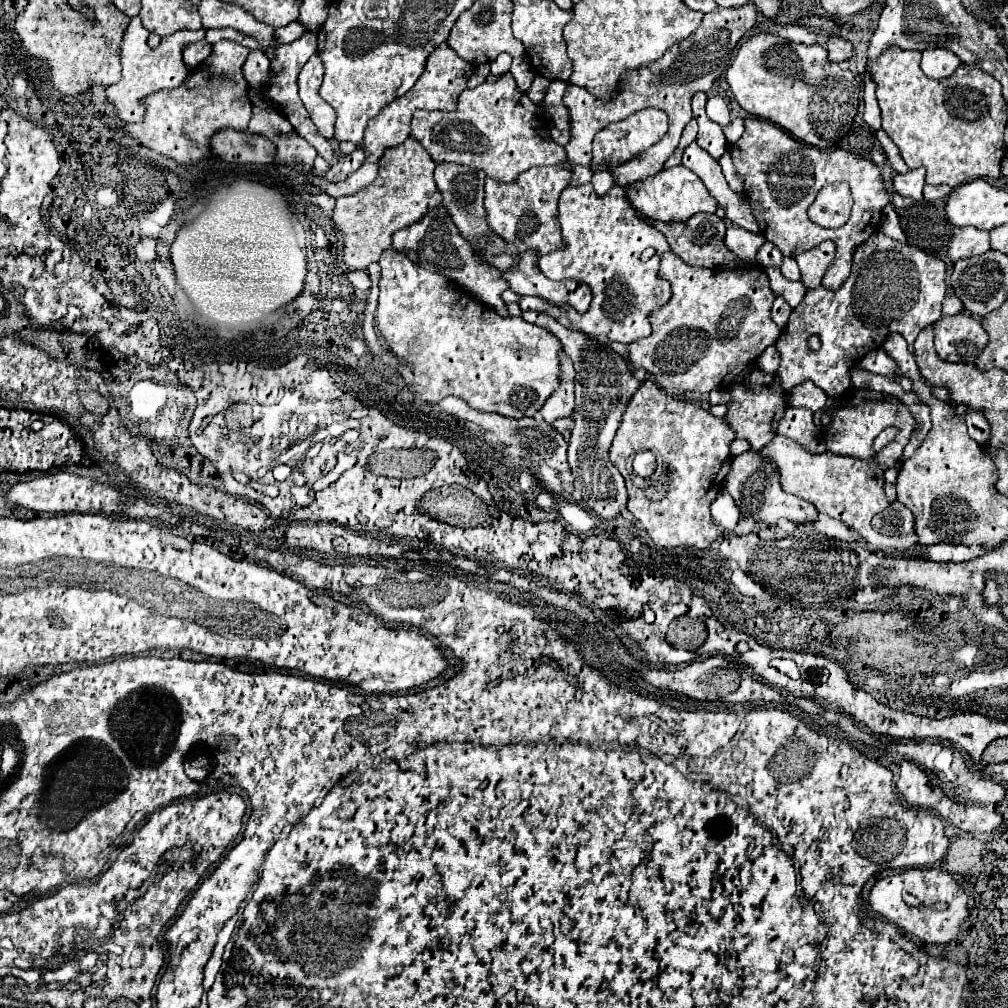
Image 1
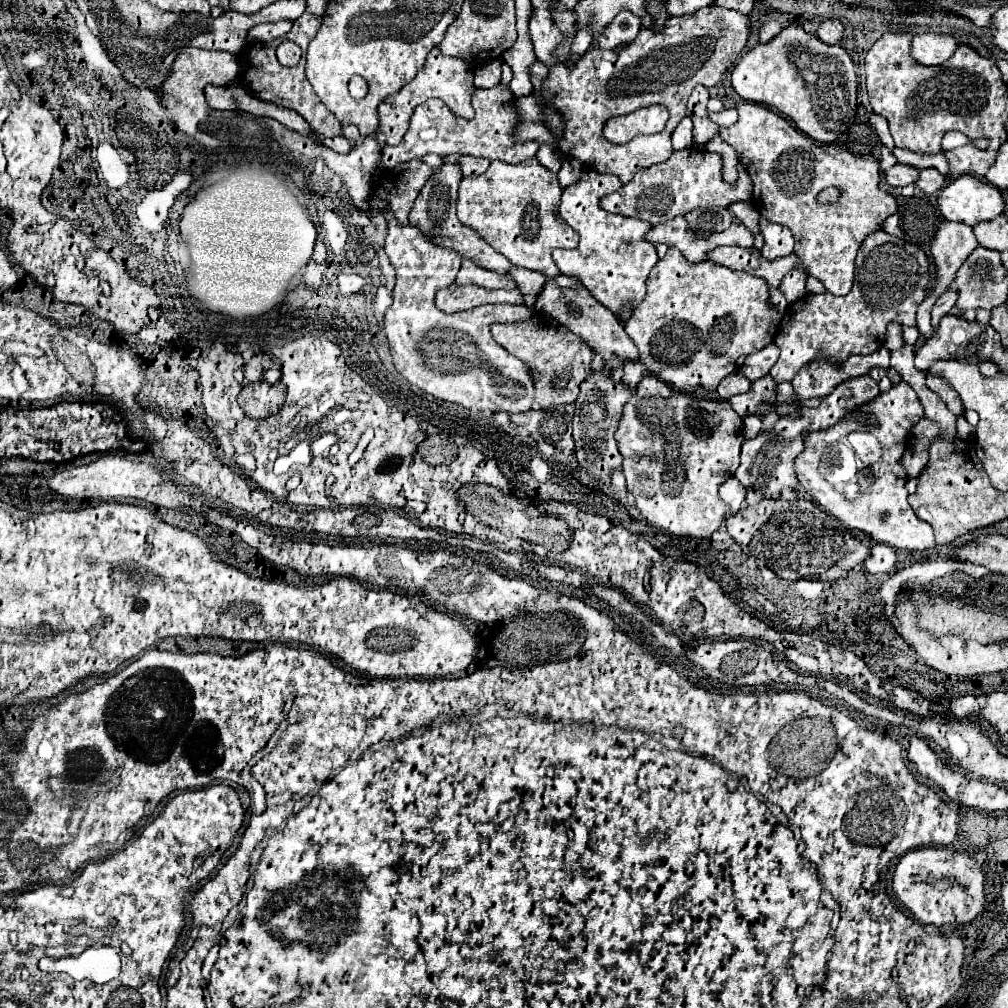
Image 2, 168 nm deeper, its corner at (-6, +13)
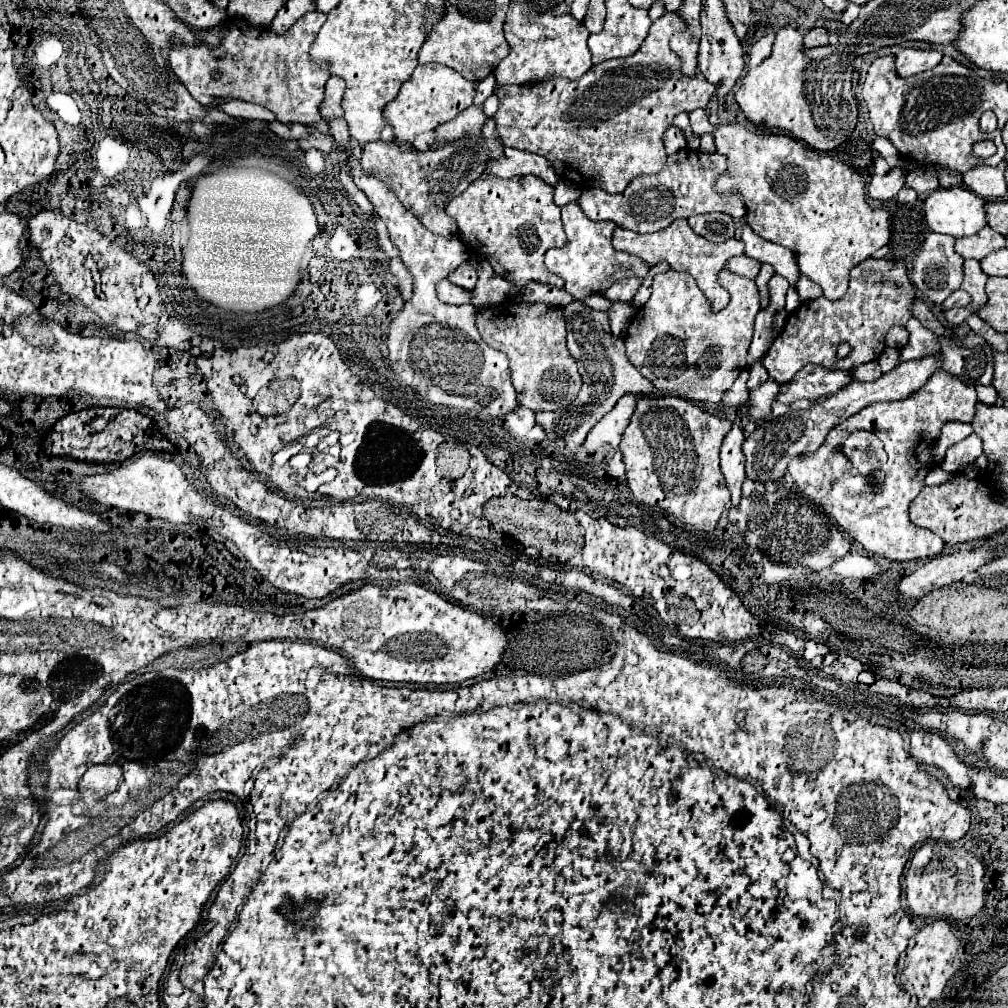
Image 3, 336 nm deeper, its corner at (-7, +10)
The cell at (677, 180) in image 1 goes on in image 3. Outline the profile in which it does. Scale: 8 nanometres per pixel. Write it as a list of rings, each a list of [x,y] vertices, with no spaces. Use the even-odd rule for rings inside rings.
[[[691,148],[669,154],[665,168],[655,176],[635,178],[625,192],[609,194],[599,188],[583,190],[579,204],[591,220],[611,220],[621,228],[633,232],[657,232],[667,228],[677,218],[689,218],[705,212],[725,212],[733,218],[745,216],[743,200],[731,192],[731,196],[719,196],[715,192],[715,180],[727,172],[727,156],[723,154],[703,154]]]

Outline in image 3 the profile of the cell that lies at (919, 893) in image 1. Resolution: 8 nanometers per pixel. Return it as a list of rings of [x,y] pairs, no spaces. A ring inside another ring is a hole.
[[[927,842],[913,858],[905,878],[907,904],[921,918],[967,920],[977,916],[985,904],[985,866],[955,842]]]

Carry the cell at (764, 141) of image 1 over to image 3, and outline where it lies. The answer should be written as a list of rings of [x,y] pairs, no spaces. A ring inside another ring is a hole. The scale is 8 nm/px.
[[[731,122],[719,126],[713,134],[719,154],[729,158],[727,176],[731,184],[717,184],[719,192],[737,190],[741,192],[747,208],[747,220],[751,228],[765,240],[777,242],[791,248],[797,254],[801,272],[823,288],[827,300],[839,300],[847,292],[849,272],[861,260],[869,258],[875,250],[891,240],[891,220],[889,212],[883,208],[873,208],[865,200],[865,178],[855,168],[835,160],[825,152],[817,152],[785,134],[759,132],[749,122]]]

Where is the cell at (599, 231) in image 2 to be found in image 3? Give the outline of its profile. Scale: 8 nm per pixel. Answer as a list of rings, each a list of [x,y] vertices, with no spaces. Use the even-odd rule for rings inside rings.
[[[573,200],[565,206],[561,206],[561,218],[563,218],[563,228],[567,232],[567,244],[561,248],[551,248],[547,250],[545,264],[549,272],[561,276],[565,280],[565,290],[577,298],[583,300],[589,294],[603,294],[611,284],[623,280],[623,278],[639,278],[645,280],[651,266],[643,264],[637,256],[631,256],[627,252],[617,252],[611,246],[611,236],[617,224],[611,224],[609,220],[605,222],[593,222],[585,216],[585,212],[579,208],[579,202]]]

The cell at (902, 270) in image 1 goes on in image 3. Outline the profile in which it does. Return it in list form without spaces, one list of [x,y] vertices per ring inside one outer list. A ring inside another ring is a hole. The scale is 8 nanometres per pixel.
[[[867,258],[851,270],[849,290],[841,300],[831,302],[821,296],[815,300],[801,302],[799,308],[787,316],[783,330],[779,332],[761,362],[773,380],[785,384],[809,362],[823,364],[827,368],[849,370],[859,364],[877,360],[885,350],[885,336],[889,328],[905,326],[911,318],[913,302],[915,288],[909,280],[907,266],[903,260]],[[843,342],[851,346],[851,354],[841,360],[835,360],[837,348]]]

